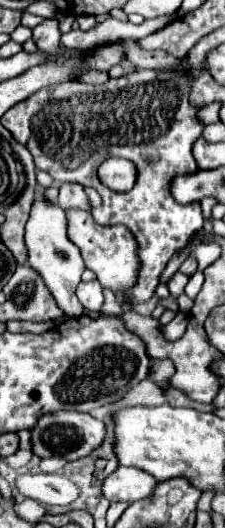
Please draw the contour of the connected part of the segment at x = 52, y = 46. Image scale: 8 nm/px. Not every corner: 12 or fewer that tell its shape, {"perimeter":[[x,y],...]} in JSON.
{"perimeter":[[55,18],[33,28],[41,54],[55,54],[61,32]]}

